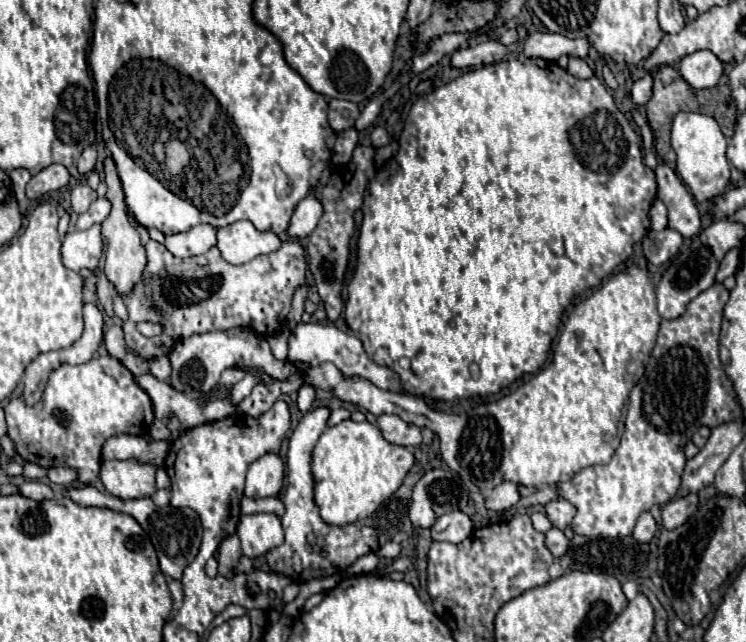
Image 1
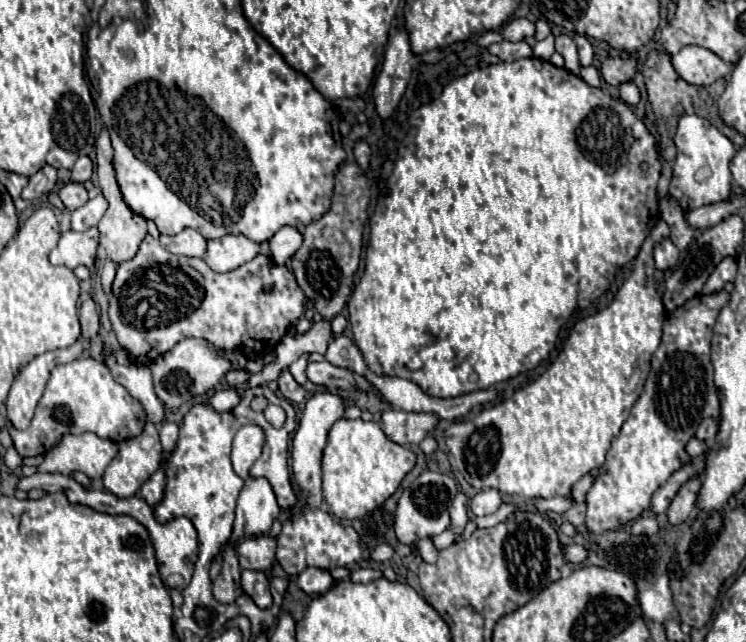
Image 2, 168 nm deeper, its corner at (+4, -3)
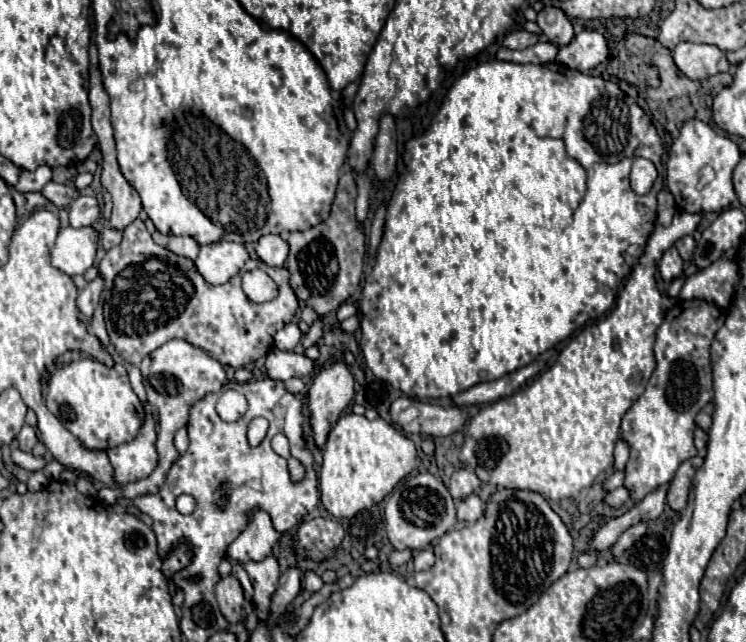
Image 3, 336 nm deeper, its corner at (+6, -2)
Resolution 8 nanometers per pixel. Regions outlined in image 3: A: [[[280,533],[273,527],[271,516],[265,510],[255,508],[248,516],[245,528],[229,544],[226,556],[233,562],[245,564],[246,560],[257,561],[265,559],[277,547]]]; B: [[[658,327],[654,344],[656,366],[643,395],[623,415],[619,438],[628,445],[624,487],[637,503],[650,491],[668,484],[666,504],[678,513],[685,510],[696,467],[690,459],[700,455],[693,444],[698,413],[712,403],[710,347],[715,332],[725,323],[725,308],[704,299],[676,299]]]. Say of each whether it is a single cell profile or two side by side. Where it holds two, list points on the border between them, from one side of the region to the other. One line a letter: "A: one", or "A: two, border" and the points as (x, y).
A: one
B: two, border (689, 460), (686, 460), (677, 469), (674, 477), (668, 484)

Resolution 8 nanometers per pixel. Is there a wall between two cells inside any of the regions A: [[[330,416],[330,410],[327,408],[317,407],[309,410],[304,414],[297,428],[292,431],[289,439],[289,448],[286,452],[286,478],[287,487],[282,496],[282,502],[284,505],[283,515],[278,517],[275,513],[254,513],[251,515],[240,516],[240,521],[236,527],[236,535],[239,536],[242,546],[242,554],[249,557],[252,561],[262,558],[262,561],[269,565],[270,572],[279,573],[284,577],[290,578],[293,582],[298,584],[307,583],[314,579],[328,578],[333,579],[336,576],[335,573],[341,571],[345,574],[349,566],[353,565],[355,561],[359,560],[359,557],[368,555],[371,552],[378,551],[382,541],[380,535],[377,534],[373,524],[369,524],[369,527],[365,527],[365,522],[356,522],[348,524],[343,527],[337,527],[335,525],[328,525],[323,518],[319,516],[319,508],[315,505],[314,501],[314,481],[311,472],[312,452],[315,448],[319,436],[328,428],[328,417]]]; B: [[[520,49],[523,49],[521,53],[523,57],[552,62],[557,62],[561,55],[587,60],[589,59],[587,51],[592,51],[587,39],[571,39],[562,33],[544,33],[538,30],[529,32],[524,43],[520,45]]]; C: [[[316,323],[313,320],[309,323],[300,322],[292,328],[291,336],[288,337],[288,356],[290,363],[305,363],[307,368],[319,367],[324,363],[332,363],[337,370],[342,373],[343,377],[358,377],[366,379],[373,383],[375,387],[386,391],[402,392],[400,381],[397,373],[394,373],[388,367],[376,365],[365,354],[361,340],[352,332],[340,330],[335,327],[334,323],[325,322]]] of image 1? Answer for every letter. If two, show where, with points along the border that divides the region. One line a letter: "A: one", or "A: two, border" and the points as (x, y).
A: two, border (281, 518), (281, 525), (283, 527), (282, 543), (271, 547), (261, 557)
B: one
C: one

